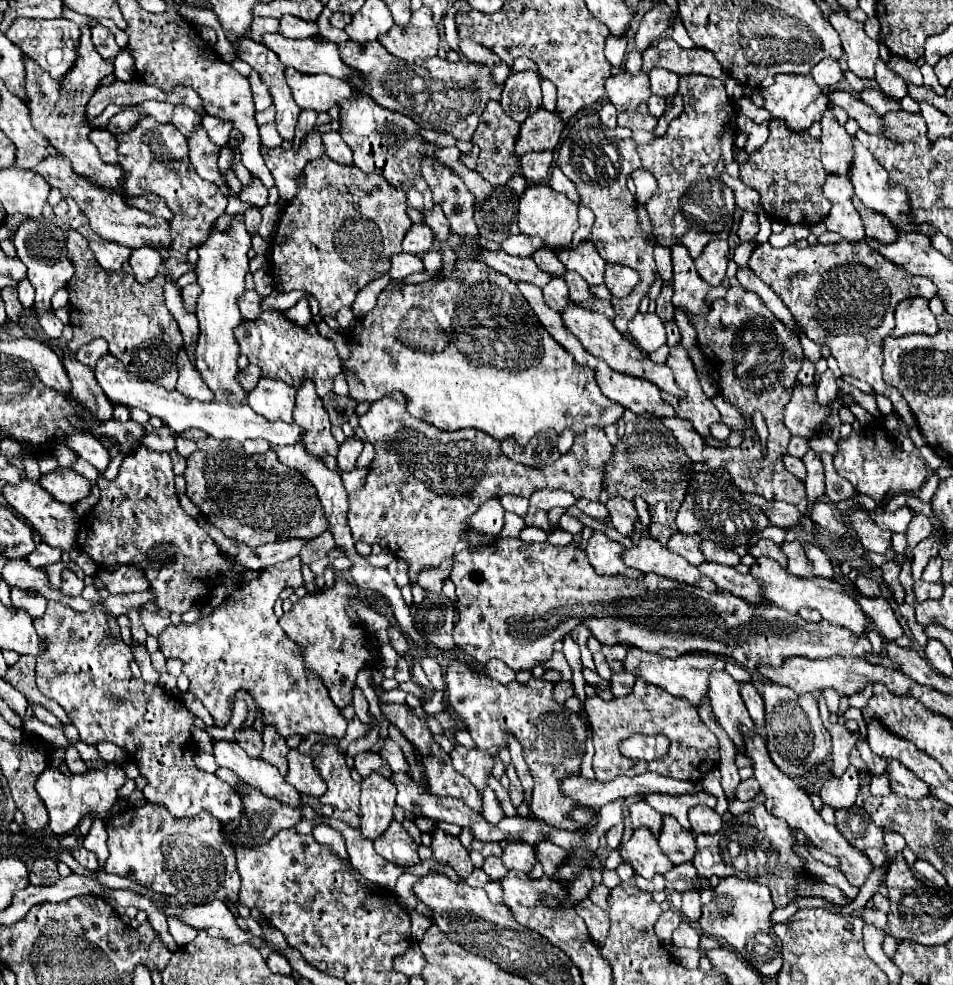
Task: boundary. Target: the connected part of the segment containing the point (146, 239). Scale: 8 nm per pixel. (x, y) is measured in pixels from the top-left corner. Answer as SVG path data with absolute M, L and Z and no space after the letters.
M57 153L57 159L45 159L45 163L41 163L41 167L35 167L33 171L43 175L51 187L55 187L63 193L63 197L73 197L75 203L79 205L79 209L89 215L93 231L99 237L103 237L105 241L115 241L115 243L121 243L131 249L153 245L157 249L161 249L163 259L169 259L167 249L171 249L173 237L171 237L167 219L153 217L135 207L125 207L123 199L117 199L117 195L105 195L105 191L97 191L97 187L93 187L93 183L89 183L87 179L77 179L77 175L73 175L73 169L69 167L69 163L65 163L65 157L61 153Z

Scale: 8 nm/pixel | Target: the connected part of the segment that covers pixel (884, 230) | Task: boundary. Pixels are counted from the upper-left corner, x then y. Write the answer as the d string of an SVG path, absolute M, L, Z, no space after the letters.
M853 197L853 205L859 211L861 219L863 219L863 227L865 227L865 235L869 239L875 239L877 243L893 243L897 241L897 231L893 231L889 219L885 219L885 215L877 215L877 211L865 207L857 197Z

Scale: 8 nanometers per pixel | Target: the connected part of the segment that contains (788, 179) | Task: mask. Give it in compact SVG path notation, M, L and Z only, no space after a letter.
M774 118L771 121L769 141L765 145L761 145L755 153L749 153L747 163L741 165L739 179L759 193L759 203L773 221L781 221L785 225L799 223L805 227L813 227L813 225L821 223L831 209L831 203L827 203L827 199L821 191L821 187L825 183L825 171L819 161L819 151L821 151L819 139L813 139L807 131L791 131L783 119Z

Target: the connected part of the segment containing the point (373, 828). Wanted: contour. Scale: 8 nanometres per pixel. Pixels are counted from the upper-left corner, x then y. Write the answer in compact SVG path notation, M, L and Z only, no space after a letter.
M369 775L361 783L361 831L365 839L377 839L393 819L395 785L383 775Z

